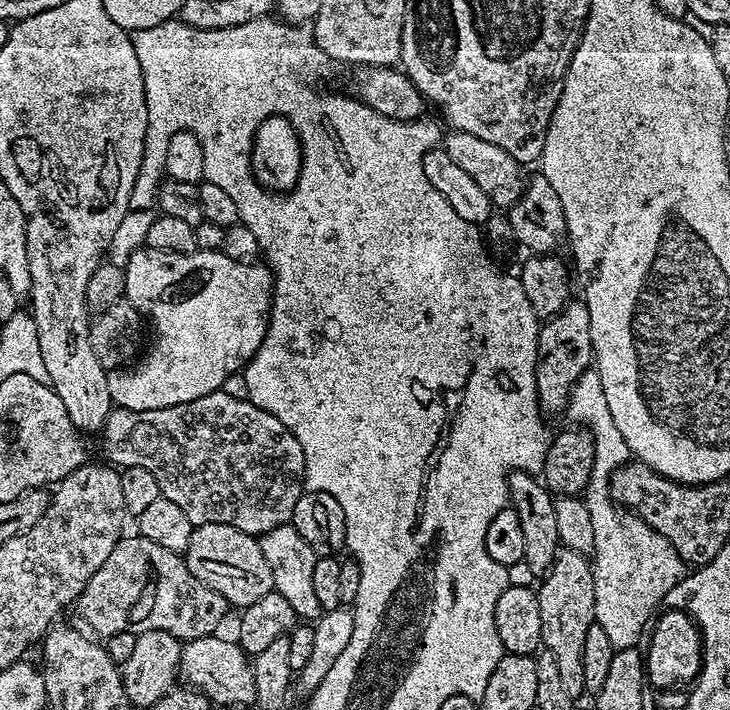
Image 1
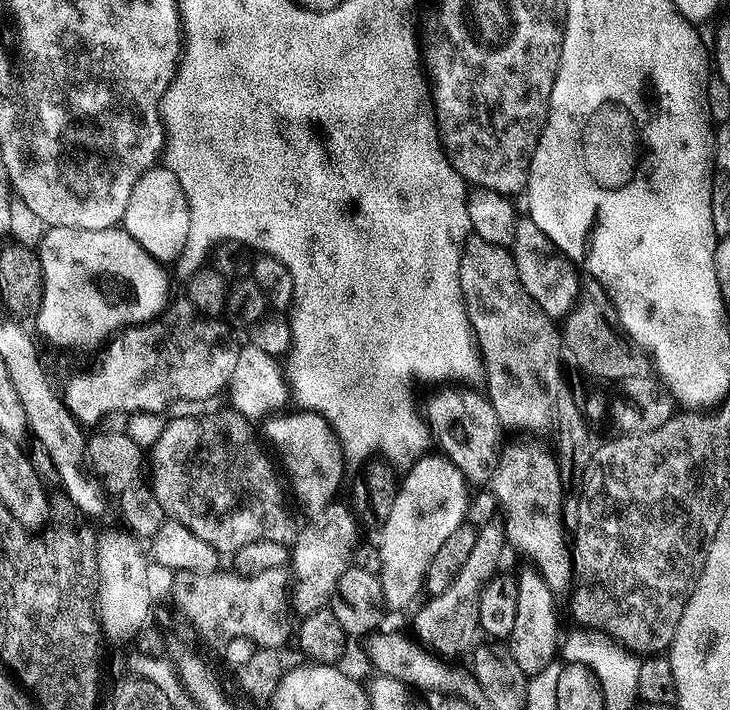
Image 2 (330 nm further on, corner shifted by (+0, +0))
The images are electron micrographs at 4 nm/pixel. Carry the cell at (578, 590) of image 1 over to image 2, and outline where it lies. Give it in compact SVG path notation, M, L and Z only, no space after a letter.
M536 444L507 445L500 456L492 489L504 506L507 543L529 556L531 567L540 573L553 593L567 593L573 587L572 544L564 533L564 496L566 489L560 474L560 464Z

